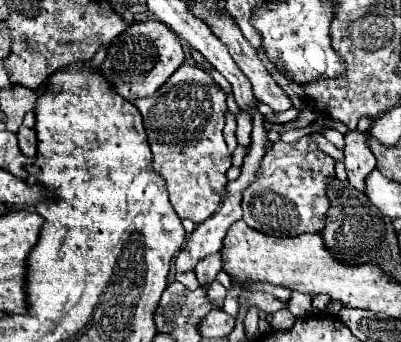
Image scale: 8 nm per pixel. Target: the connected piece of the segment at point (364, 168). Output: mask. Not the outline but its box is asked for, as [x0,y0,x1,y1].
[344,131,376,191]

